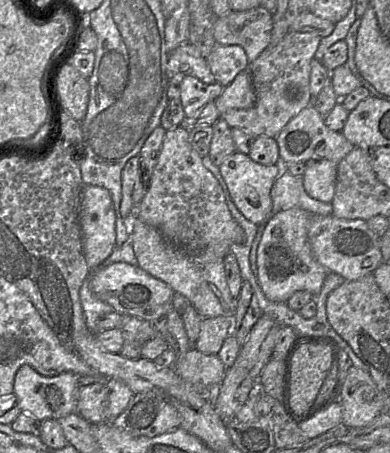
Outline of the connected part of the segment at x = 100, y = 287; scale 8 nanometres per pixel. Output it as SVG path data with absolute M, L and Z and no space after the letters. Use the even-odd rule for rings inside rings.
M117 262L91 271L89 275L91 291L121 315L155 322L163 318L172 308L175 294L172 288L137 265Z

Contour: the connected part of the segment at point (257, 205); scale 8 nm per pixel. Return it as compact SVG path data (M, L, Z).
M235 152L218 167L226 183L230 197L237 209L249 221L260 225L272 209L271 190L276 179L283 172L283 165L263 165L253 161L247 154Z

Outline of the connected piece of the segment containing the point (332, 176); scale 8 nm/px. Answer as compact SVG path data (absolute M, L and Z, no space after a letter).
M311 159L305 164L303 185L306 193L311 198L331 203L335 194L338 164L326 159Z

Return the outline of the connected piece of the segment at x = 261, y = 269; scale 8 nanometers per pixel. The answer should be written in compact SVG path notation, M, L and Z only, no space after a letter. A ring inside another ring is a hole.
M300 208L277 212L266 225L257 249L257 280L266 298L286 302L299 290L318 294L328 270L313 255L308 239L310 218L313 214Z

